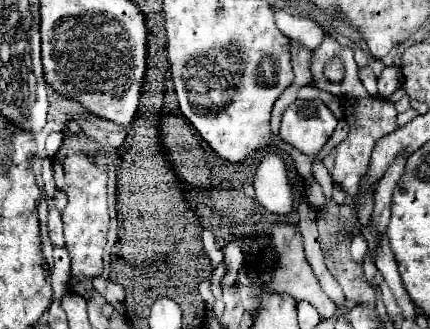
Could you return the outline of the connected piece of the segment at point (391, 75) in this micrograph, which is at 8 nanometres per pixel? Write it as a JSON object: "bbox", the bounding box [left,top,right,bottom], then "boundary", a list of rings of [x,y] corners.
{"bbox":[378,66,400,98],"boundary":[[[396,66],[384,68],[378,78],[378,94],[382,98],[388,98],[396,88],[400,88],[400,68]]]}

